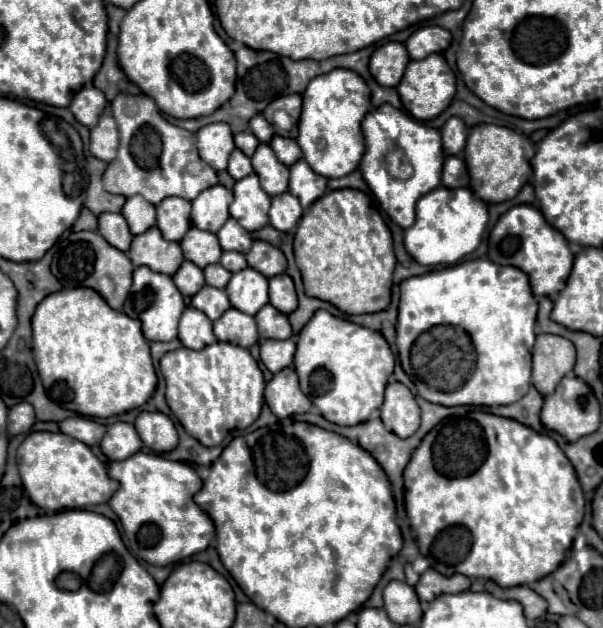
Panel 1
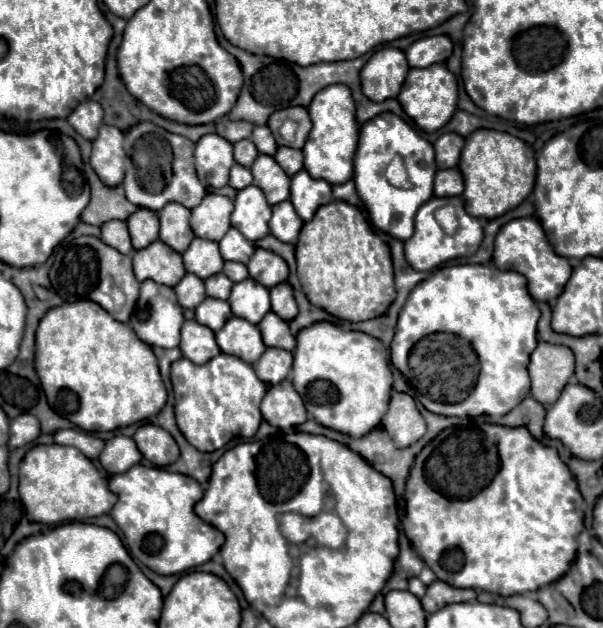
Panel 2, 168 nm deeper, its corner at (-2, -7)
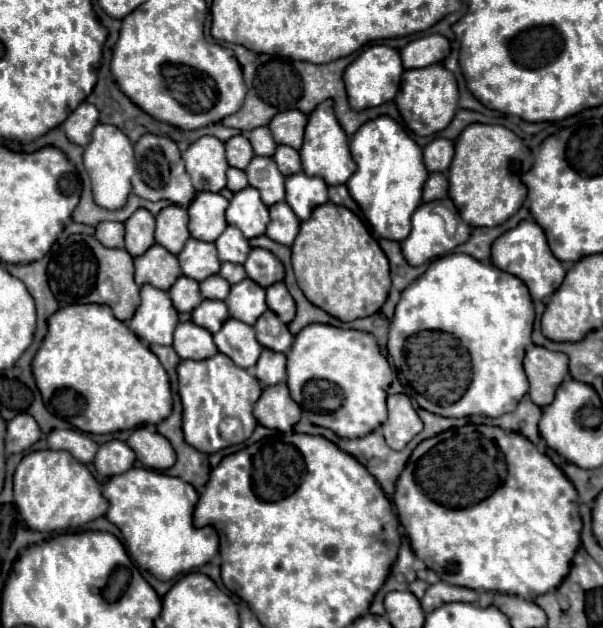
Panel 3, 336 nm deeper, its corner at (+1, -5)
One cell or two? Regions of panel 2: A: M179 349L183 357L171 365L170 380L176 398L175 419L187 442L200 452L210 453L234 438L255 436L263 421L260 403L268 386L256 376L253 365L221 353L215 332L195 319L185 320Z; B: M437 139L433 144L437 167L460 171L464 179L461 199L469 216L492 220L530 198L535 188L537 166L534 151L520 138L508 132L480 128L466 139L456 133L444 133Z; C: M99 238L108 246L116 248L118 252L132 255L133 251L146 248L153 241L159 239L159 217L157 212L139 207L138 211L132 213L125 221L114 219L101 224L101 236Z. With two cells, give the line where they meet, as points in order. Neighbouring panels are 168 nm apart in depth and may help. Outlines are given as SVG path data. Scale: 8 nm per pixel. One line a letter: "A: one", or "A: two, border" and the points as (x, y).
A: two, border (221, 353), (201, 364), (197, 364), (187, 357), (182, 357)
B: two, border (465, 139), (456, 164), (457, 167)
C: two, border (125, 220), (129, 235), (133, 250)

